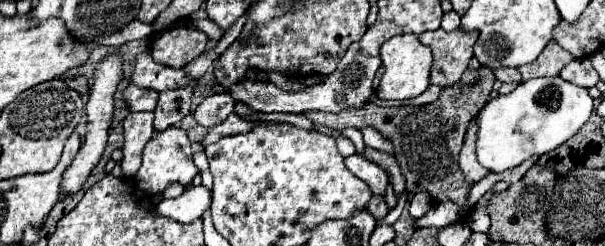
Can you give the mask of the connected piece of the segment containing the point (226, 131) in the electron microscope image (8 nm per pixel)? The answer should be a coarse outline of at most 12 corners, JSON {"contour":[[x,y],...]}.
{"contour":[[231,113],[215,125],[203,145],[217,143],[221,137],[243,135],[263,121],[245,121]]}

